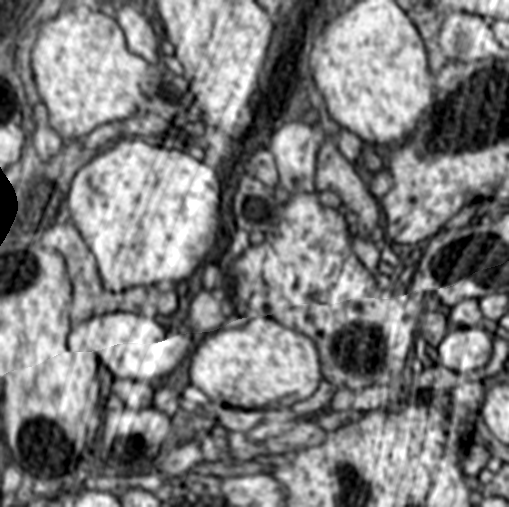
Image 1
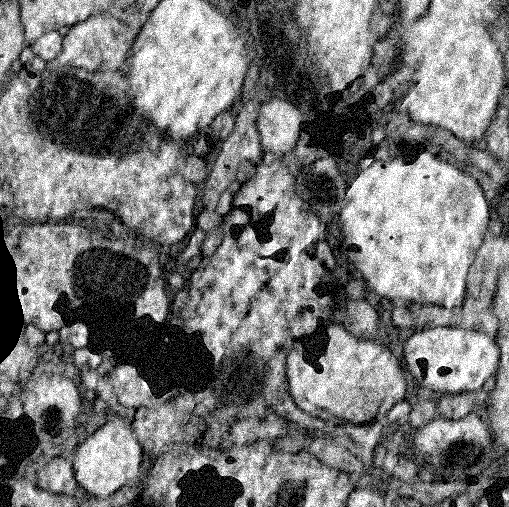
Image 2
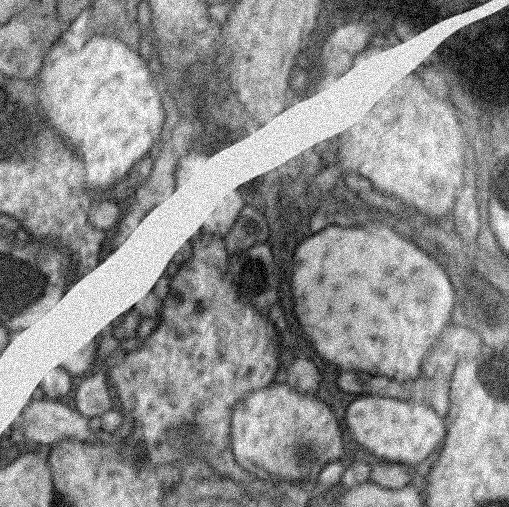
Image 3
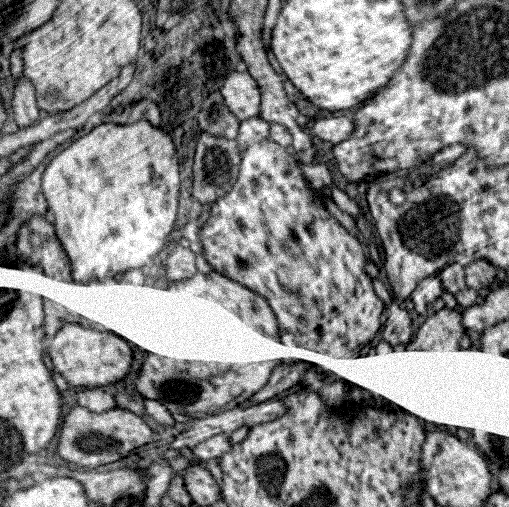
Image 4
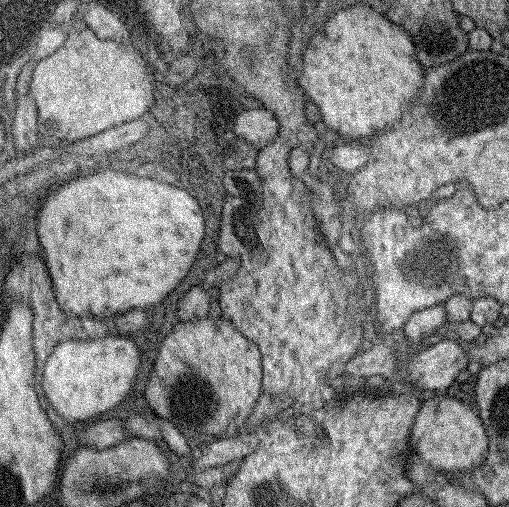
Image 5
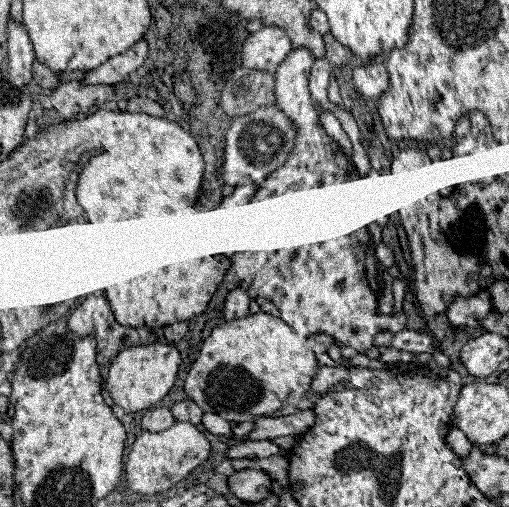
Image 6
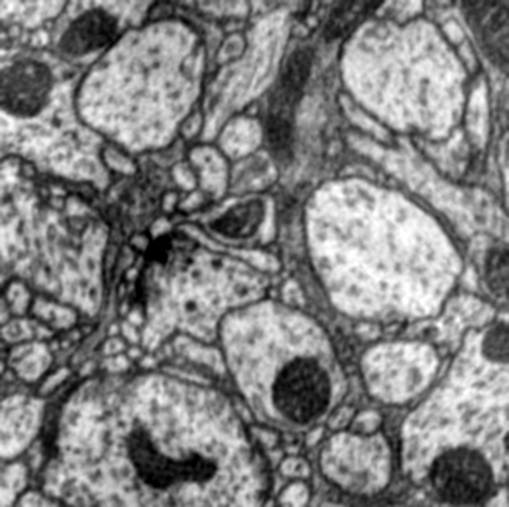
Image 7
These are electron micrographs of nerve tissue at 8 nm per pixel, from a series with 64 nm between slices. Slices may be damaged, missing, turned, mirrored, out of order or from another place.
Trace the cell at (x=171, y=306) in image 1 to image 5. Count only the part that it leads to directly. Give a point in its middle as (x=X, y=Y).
(x=133, y=321)

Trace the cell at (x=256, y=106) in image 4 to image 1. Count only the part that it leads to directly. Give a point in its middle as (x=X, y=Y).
(x=295, y=151)

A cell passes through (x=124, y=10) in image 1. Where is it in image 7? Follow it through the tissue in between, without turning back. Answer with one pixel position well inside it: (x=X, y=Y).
(x=402, y=3)

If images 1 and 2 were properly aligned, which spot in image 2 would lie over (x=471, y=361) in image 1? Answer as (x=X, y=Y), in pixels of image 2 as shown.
(x=138, y=398)

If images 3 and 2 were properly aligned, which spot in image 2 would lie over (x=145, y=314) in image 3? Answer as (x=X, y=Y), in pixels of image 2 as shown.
(x=209, y=233)

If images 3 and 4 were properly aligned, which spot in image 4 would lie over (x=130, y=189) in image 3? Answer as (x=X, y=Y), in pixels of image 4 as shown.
(x=304, y=109)

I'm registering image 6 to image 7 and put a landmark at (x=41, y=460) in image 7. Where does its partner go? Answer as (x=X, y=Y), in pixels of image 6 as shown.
(x=448, y=441)

